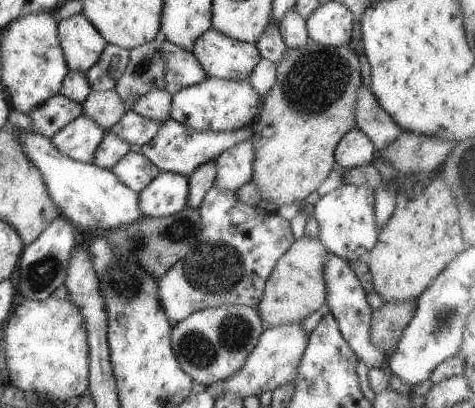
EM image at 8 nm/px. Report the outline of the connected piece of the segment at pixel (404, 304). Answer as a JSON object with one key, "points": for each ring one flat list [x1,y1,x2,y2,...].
{"points":[[416,300,385,302,380,309,373,310,371,342,390,356,415,313]]}

